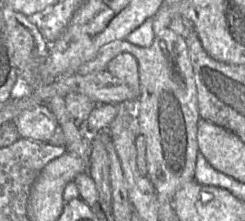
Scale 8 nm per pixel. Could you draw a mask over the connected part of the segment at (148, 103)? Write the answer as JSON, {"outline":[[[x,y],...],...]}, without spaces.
{"outline":[[[168,27],[161,31],[148,47],[139,47],[125,40],[112,41],[104,45],[97,55],[92,60],[84,63],[76,73],[87,75],[106,70],[108,63],[122,53],[133,55],[138,62],[140,93],[134,110],[139,125],[139,133],[143,134],[146,140],[147,176],[158,195],[173,200],[176,191],[183,184],[195,179],[196,160],[199,152],[197,127],[200,116],[197,89],[185,38]]]}

